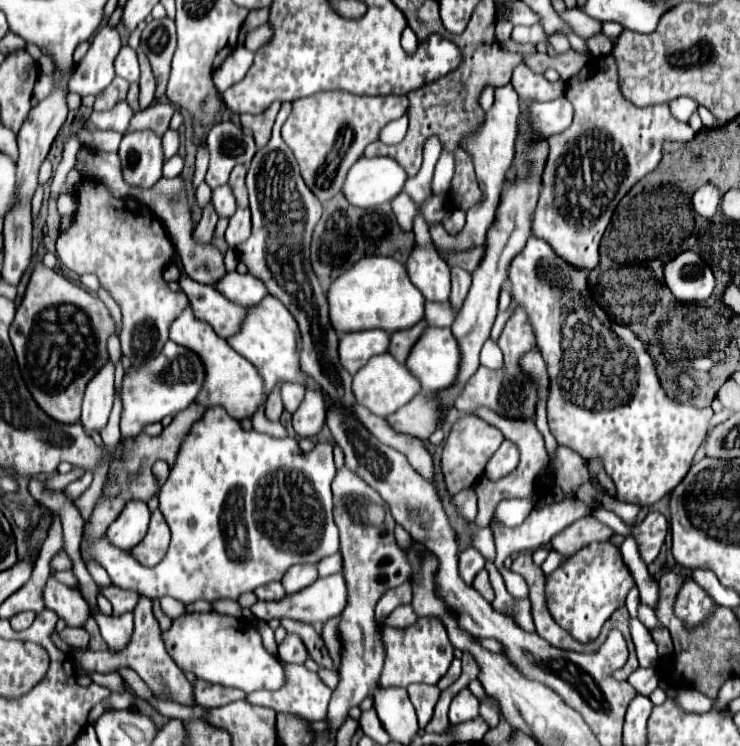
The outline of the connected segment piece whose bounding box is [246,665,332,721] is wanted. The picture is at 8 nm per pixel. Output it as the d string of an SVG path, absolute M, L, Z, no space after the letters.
M284 665L284 669L286 669L286 675L290 677L290 681L286 683L286 689L278 689L274 693L258 691L258 693L250 693L246 699L252 705L264 705L264 707L274 709L276 713L288 713L288 715L300 717L304 721L322 721L322 719L326 719L326 709L328 709L332 691L322 683L322 679L316 673L308 671L304 665Z

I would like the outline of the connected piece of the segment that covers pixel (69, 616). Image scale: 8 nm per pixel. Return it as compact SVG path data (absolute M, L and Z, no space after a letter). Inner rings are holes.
M50 575L48 583L44 585L42 601L44 601L46 609L56 611L60 615L60 619L64 619L70 627L74 627L74 625L82 627L90 615L88 603L82 597L82 593L60 583L54 575Z

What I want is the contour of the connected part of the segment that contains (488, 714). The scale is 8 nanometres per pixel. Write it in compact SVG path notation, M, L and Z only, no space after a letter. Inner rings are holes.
M490 697L488 701L482 701L482 703L480 703L480 715L482 715L482 719L484 719L490 727L496 727L496 725L498 725L498 721L500 721L500 709L498 709L496 697Z

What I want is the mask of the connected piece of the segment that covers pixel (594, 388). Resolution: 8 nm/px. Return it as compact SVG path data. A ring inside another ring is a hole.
M536 235L528 237L526 247L510 265L512 295L520 307L528 309L530 313L538 349L550 375L548 425L558 445L574 449L588 461L602 457L604 469L618 489L620 501L654 505L690 471L694 455L706 439L712 409L698 409L666 395L658 381L654 359L646 351L646 343L638 339L626 325L618 325L606 315L606 311L602 311L600 303L590 291L588 273L588 269L574 267L564 261L544 239Z

